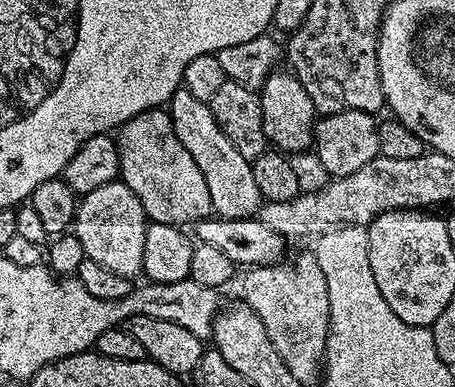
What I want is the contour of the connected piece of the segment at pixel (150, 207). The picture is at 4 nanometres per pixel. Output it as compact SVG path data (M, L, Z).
M163 108L148 109L145 113L134 115L125 125L120 126L115 142L120 156L119 180L138 197L149 222L192 227L197 221L213 216L206 179L202 179L202 171L198 171L198 163L194 163L190 151L186 151L186 147L182 147L178 140L178 135L174 135L174 123Z

